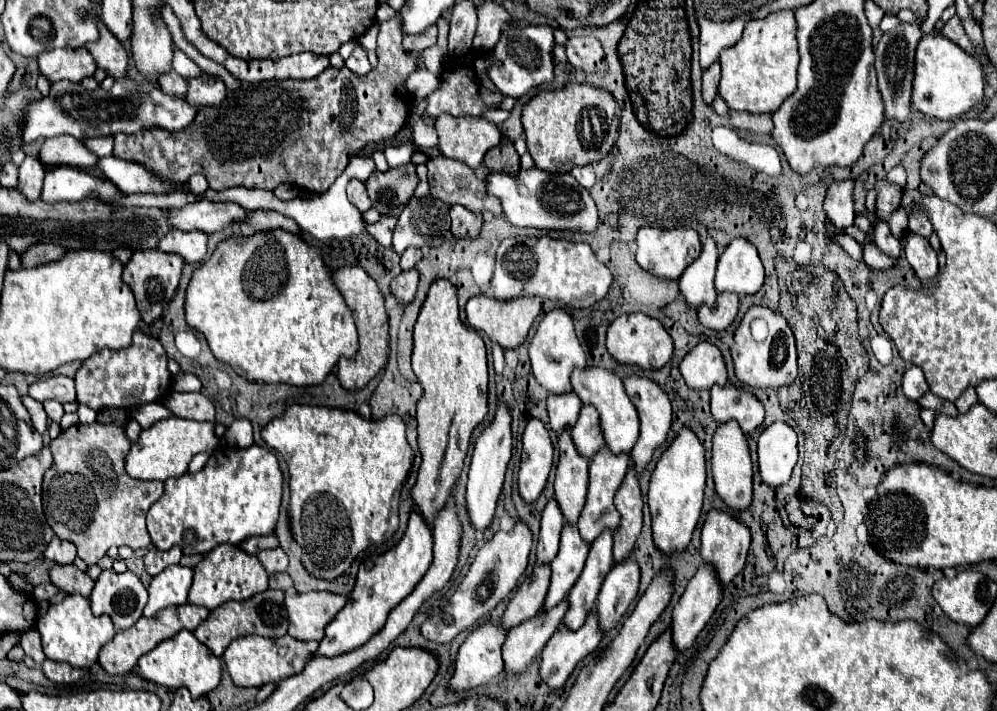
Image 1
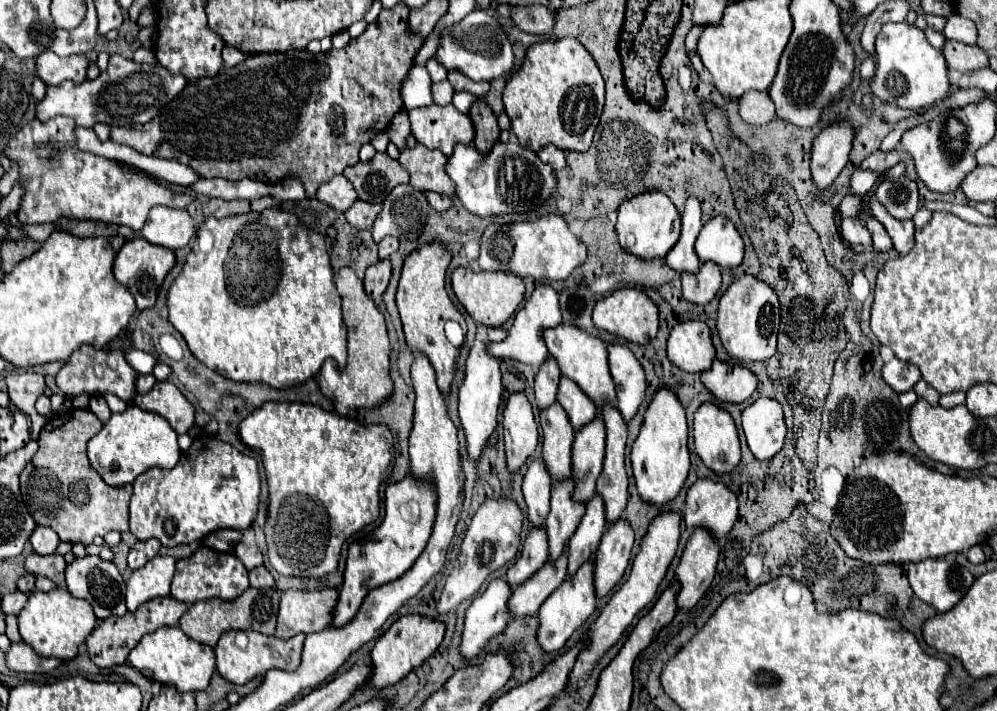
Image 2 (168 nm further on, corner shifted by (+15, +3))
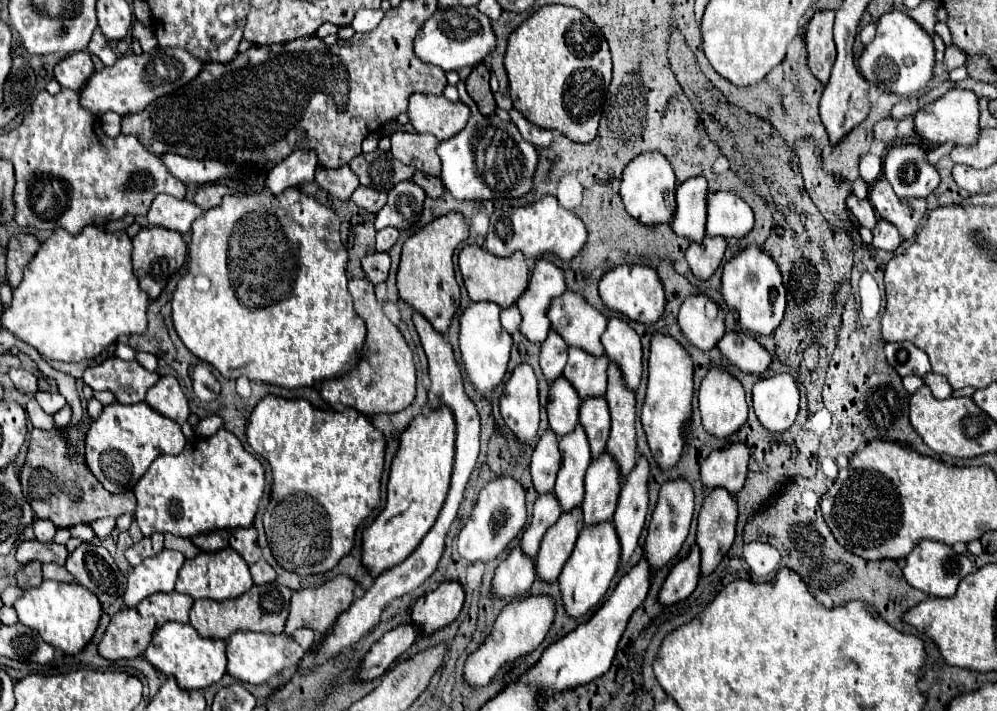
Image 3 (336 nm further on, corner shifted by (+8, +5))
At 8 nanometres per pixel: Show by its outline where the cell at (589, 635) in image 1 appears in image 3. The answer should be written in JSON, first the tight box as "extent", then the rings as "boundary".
{"extent":[559,522,619,618],"boundary":[[[611,522],[591,524],[591,528],[583,526],[577,544],[559,576],[565,610],[571,618],[579,618],[589,608],[601,602],[617,572],[617,566],[619,566],[619,536],[615,536],[615,526]]]}

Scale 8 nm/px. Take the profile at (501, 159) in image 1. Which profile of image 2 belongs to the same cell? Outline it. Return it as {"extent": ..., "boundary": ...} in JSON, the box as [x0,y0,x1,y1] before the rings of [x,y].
{"extent":[470,102,500,154],"boundary":[[[478,102],[476,106],[472,106],[470,110],[470,118],[474,122],[476,128],[476,138],[474,138],[474,146],[482,152],[488,154],[488,150],[492,150],[492,146],[498,142],[500,138],[500,128],[496,124],[496,114],[484,104]]]}

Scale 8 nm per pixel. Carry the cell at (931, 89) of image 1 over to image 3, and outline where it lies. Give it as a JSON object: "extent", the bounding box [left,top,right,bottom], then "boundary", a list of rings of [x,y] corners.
{"extent":[859,10,933,96],"boundary":[[[891,10],[877,20],[877,36],[863,48],[859,56],[861,74],[871,84],[877,84],[879,88],[899,96],[913,96],[925,90],[933,74],[933,64],[933,40],[913,18],[901,10]]]}

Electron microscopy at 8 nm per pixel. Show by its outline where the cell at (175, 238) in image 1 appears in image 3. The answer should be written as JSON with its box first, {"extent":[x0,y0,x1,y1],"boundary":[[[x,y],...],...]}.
{"extent":[149,194,203,234],"boundary":[[[167,194],[155,196],[149,208],[149,224],[151,226],[163,226],[177,230],[181,234],[187,234],[191,230],[191,224],[203,214],[203,210],[191,202],[191,200],[177,200]]]}

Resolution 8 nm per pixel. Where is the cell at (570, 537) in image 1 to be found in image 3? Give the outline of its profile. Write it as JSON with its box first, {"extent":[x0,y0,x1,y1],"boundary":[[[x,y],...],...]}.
{"extent":[555,424,591,510],"boundary":[[[581,424],[575,426],[575,432],[569,432],[567,436],[559,438],[559,450],[561,468],[557,472],[555,494],[561,502],[561,508],[571,510],[583,502],[583,476],[591,462],[587,434],[583,432]]]}

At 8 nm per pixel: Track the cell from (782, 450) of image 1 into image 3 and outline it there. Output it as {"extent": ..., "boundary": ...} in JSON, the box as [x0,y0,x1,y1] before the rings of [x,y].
{"extent":[753,374,799,432],"boundary":[[[773,374],[753,386],[753,408],[759,422],[771,432],[785,432],[799,410],[799,388],[791,374]]]}

